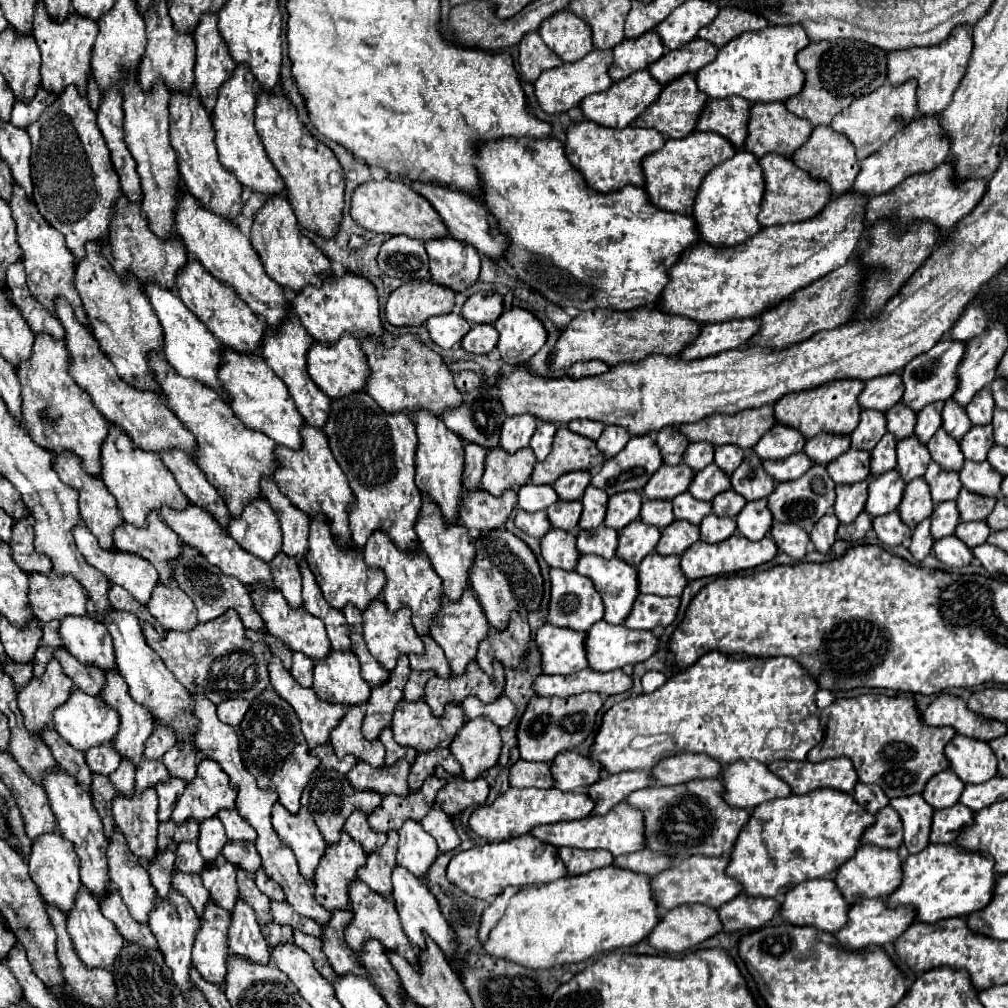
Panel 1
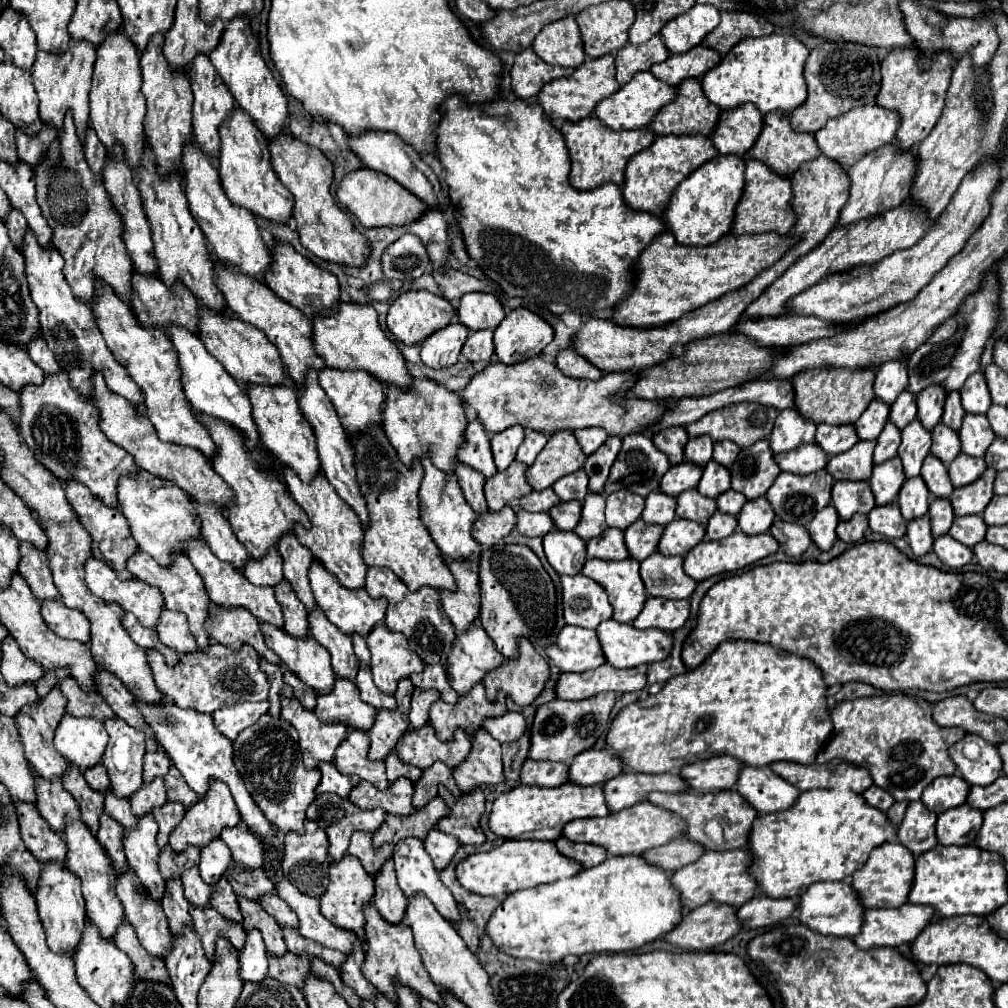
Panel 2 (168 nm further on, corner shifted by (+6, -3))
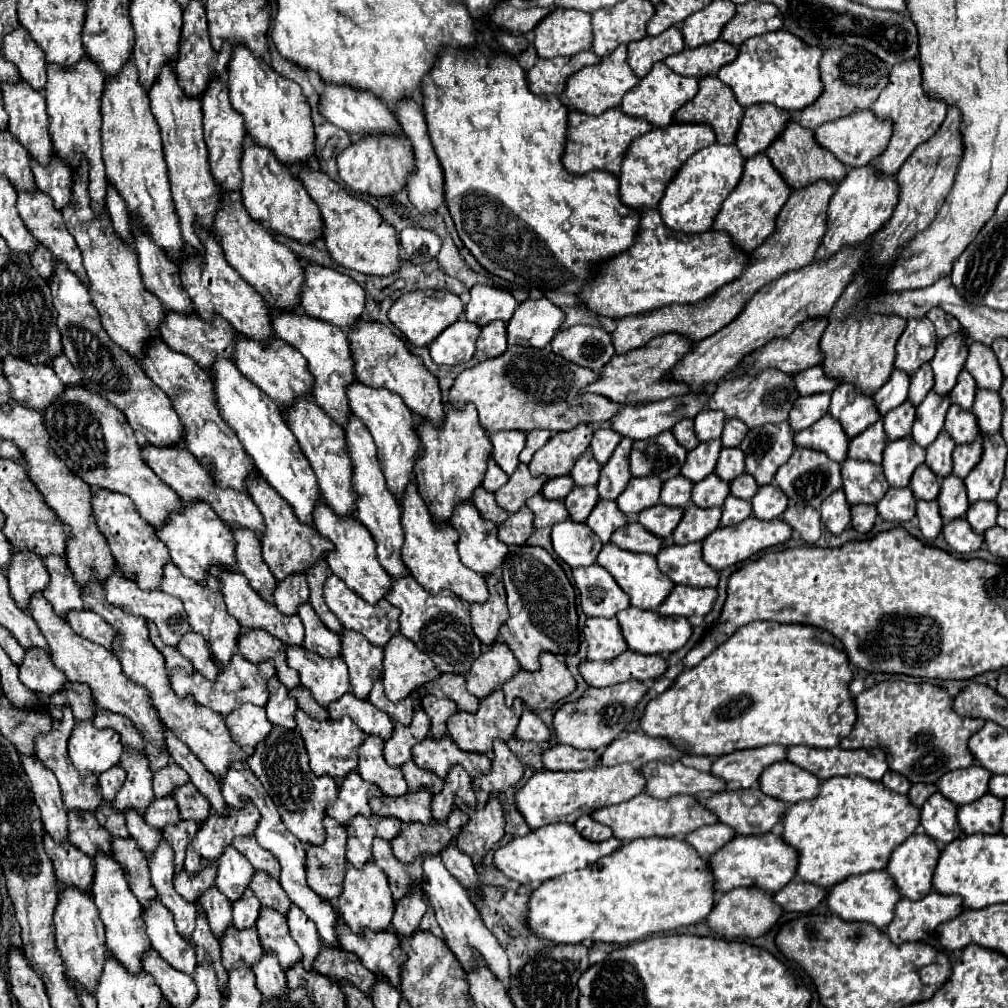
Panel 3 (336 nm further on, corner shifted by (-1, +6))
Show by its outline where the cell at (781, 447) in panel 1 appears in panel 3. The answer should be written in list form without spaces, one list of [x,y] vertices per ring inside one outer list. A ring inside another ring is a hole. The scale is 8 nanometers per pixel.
[[[811,394],[799,396],[789,414],[789,426],[793,432],[801,432],[815,424],[819,418],[827,414],[829,408],[829,394]]]

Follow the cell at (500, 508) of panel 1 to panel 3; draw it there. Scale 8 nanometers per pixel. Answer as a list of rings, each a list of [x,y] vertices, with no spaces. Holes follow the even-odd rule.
[[[523,506],[519,512],[509,514],[509,520],[497,526],[497,538],[505,544],[525,544],[527,538],[533,532],[533,516],[527,506]]]

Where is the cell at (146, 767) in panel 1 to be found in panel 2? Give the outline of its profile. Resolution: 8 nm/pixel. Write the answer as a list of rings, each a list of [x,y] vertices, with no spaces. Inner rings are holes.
[[[156,777],[152,783],[144,783],[142,789],[138,789],[132,797],[132,813],[140,819],[144,813],[152,813],[156,807],[166,803],[166,789],[164,789],[164,779]]]

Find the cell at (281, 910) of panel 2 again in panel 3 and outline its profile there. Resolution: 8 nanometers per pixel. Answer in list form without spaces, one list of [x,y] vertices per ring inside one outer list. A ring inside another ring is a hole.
[[[291,904],[291,908],[287,910],[287,924],[289,924],[293,940],[301,948],[303,964],[307,964],[307,968],[311,968],[311,964],[319,952],[319,934],[317,934],[315,922],[309,920],[301,908]]]

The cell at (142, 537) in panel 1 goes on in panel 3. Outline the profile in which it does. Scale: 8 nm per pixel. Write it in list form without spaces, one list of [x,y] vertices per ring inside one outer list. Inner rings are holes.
[[[167,562],[163,566],[163,580],[161,580],[161,590],[171,594],[171,596],[177,596],[183,606],[185,606],[185,612],[189,616],[189,624],[195,632],[203,634],[203,638],[207,640],[207,646],[211,648],[211,654],[213,654],[213,660],[217,662],[217,666],[225,666],[233,652],[235,652],[235,644],[237,644],[237,636],[239,636],[239,622],[229,616],[227,608],[225,608],[225,602],[223,602],[223,596],[219,592],[219,580],[213,576],[213,574],[207,574],[205,576],[205,584],[199,584],[191,578],[185,578],[179,568],[175,568],[175,564]]]

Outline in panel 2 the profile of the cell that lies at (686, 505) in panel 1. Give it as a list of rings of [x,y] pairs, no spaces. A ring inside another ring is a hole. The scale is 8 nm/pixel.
[[[696,489],[684,491],[682,495],[678,495],[676,515],[682,519],[692,519],[692,521],[698,521],[700,525],[706,525],[714,511],[716,511],[716,499],[704,497]]]

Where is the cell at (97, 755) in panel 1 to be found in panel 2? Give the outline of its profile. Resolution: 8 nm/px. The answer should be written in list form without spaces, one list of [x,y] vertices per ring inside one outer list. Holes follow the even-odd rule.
[[[96,765],[96,767],[88,769],[88,771],[84,773],[84,779],[86,779],[88,785],[90,785],[94,791],[98,791],[98,793],[106,793],[106,791],[110,789],[110,777],[108,777],[104,765]]]

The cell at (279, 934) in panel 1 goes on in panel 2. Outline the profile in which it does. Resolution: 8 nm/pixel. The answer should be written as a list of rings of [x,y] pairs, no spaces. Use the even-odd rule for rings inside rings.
[[[290,951],[284,957],[270,955],[270,977],[276,981],[302,989],[310,973],[312,973],[312,965],[306,957],[298,957]]]

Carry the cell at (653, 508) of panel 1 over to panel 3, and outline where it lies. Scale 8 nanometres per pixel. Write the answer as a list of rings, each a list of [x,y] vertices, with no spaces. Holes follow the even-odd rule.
[[[675,476],[667,482],[663,482],[661,504],[671,506],[671,508],[685,508],[691,498],[691,488],[693,488],[693,482],[689,482],[683,476]]]

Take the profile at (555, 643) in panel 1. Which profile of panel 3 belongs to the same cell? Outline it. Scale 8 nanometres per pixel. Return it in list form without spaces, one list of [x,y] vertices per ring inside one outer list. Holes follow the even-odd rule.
[[[587,618],[583,634],[587,640],[587,660],[611,660],[627,650],[615,618]]]

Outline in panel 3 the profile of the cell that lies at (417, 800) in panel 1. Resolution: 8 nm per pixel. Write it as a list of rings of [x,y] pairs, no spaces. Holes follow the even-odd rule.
[[[457,806],[449,812],[445,822],[431,820],[429,824],[407,822],[399,836],[391,840],[391,848],[397,860],[411,862],[415,856],[423,856],[423,852],[439,852],[447,840],[453,840],[461,826],[467,824],[469,816],[465,816]]]

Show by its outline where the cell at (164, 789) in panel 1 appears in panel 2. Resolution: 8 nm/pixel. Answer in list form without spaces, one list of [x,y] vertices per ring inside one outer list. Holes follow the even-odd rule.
[[[166,803],[164,807],[154,809],[154,817],[156,817],[156,823],[160,827],[160,831],[158,831],[158,845],[164,851],[164,847],[168,845],[168,833],[172,833],[172,829],[176,825],[180,825],[180,821],[184,817],[184,805],[180,805],[180,803]]]

